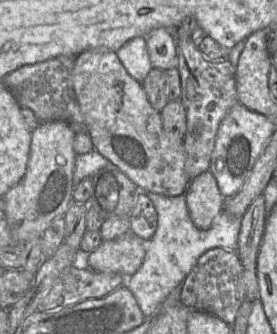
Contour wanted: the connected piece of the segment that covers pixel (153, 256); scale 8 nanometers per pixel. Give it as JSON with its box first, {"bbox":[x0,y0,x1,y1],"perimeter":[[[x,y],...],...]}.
{"bbox":[127,192,241,317],"perimeter":[[[147,192],[158,215],[158,226],[155,234],[147,242],[147,251],[140,268],[127,278],[127,287],[131,290],[136,302],[146,317],[155,310],[172,293],[175,287],[185,280],[196,262],[206,251],[223,248],[236,252],[241,218],[236,218],[221,211],[207,230],[197,228],[192,222],[185,202],[185,195],[165,196]]]}

